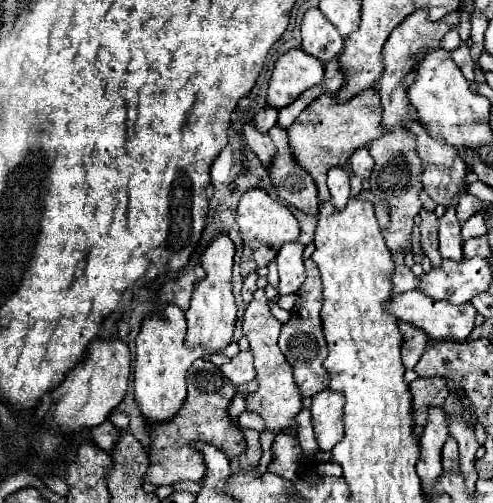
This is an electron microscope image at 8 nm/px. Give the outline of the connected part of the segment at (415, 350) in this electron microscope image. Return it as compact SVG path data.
M399 322L399 330L403 336L403 344L401 344L403 366L407 370L413 370L413 366L419 362L419 356L425 350L425 344L429 338L421 330L415 330L411 324L405 324L405 322Z

